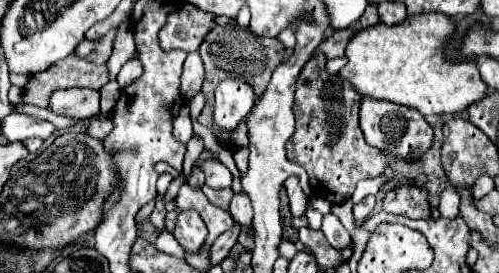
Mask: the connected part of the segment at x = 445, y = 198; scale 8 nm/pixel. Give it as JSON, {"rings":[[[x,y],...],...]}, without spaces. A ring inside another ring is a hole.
{"rings":[[[454,187],[446,189],[440,195],[440,207],[438,207],[438,211],[440,211],[442,217],[448,217],[448,219],[458,217],[458,193],[456,193]]]}

